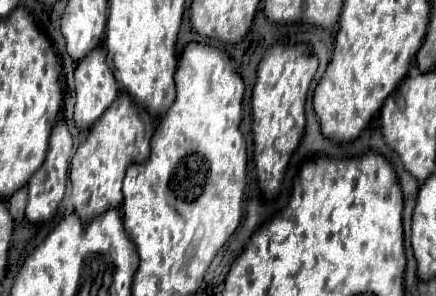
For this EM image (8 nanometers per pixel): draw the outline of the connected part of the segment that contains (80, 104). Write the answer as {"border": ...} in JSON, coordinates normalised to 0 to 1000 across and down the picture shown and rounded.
{"border":[[[234,159],[216,166],[202,193],[193,193],[179,213],[170,274],[174,274],[170,416],[183,443],[202,443],[271,328],[271,287],[266,267],[257,260],[257,240],[243,220]]]}

